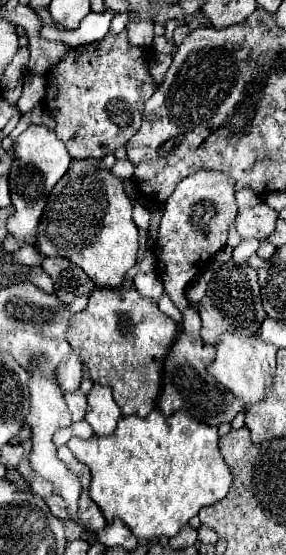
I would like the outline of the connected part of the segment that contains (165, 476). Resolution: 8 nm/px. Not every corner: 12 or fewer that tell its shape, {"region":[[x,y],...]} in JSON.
{"region":[[184,411],[72,437],[106,521],[174,537],[232,483]]}

